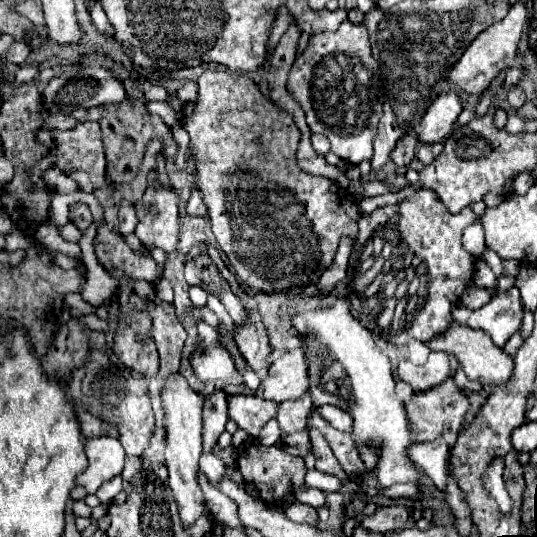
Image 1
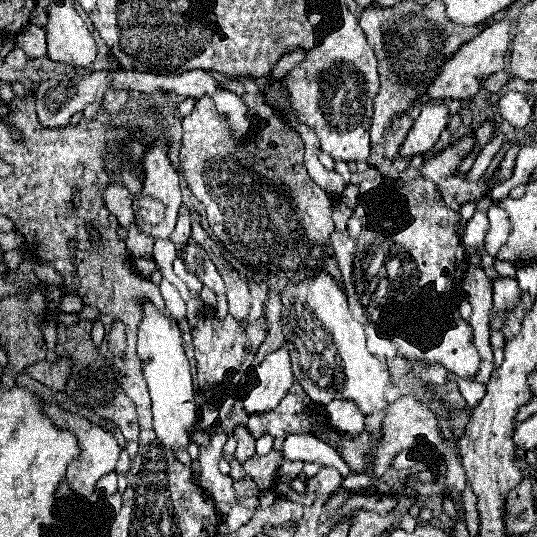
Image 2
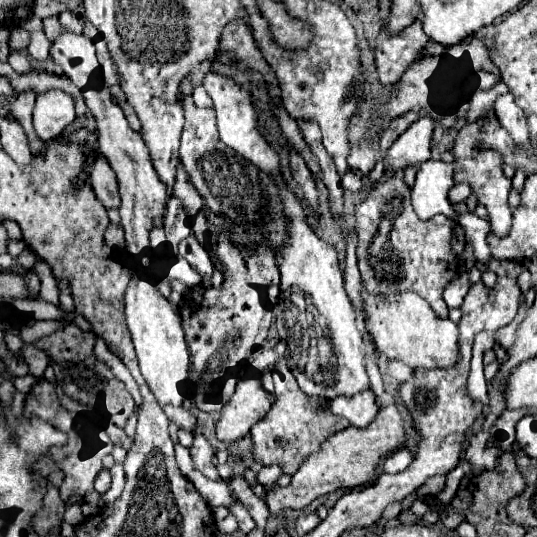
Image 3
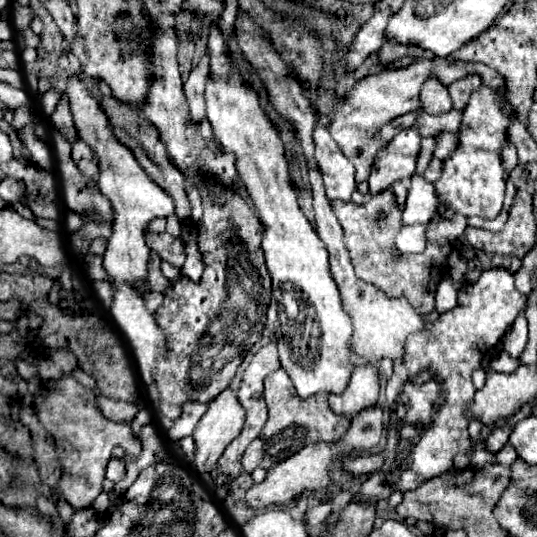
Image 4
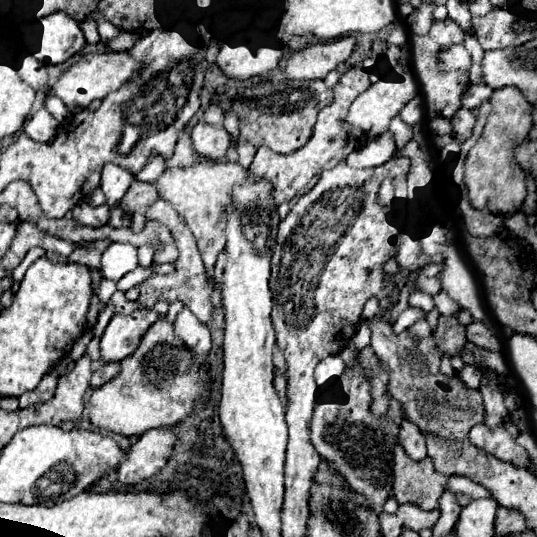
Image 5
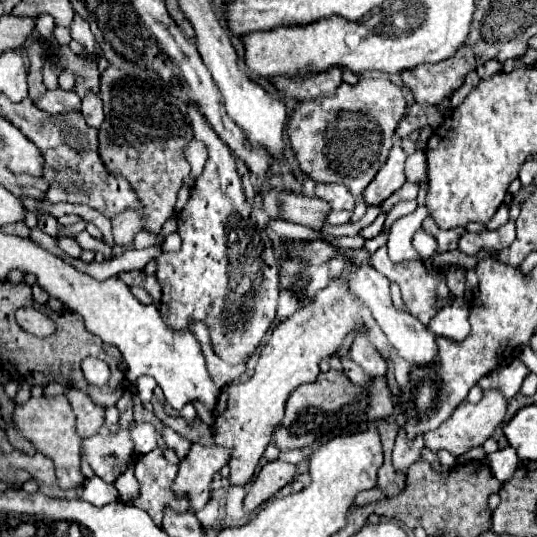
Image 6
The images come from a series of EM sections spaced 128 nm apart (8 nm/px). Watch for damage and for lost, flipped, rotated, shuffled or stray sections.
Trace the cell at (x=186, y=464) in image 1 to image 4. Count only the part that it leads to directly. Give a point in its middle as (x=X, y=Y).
(x=138, y=201)

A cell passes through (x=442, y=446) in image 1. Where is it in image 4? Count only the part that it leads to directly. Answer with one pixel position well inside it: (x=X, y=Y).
(x=370, y=465)

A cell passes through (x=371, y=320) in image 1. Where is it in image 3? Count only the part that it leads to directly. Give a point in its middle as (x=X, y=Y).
(x=418, y=258)

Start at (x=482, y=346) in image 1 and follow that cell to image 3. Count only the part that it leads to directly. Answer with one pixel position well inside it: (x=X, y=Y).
(x=405, y=328)

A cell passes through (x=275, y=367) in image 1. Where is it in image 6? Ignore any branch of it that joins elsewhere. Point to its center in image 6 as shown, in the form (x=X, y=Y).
(x=196, y=474)

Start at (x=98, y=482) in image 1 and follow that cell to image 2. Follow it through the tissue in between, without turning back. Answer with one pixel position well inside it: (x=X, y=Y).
(x=100, y=452)

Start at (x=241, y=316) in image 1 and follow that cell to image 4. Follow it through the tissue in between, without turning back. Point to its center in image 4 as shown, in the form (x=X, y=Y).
(x=169, y=248)

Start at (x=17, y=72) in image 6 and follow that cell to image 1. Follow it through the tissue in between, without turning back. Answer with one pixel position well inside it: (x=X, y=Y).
(x=18, y=53)

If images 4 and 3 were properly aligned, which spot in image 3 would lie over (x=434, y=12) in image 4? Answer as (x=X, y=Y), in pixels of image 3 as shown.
(x=437, y=11)

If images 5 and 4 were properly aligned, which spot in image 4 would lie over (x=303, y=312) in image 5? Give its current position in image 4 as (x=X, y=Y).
(x=226, y=232)

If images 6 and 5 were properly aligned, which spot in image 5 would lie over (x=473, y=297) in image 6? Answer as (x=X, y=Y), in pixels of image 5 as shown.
(x=83, y=188)

